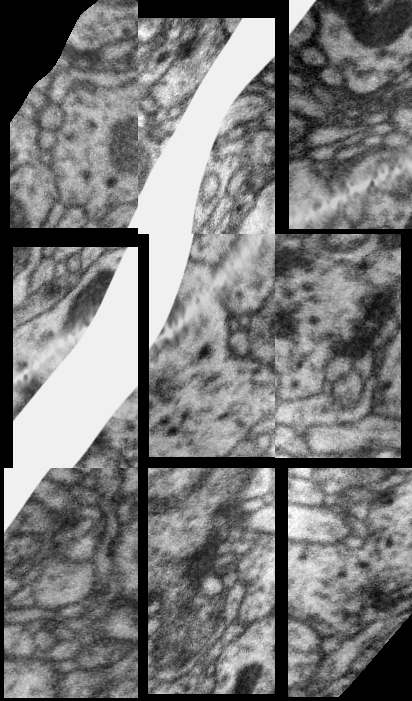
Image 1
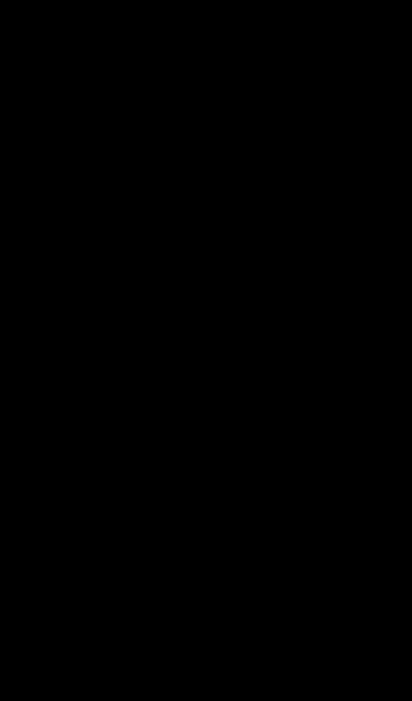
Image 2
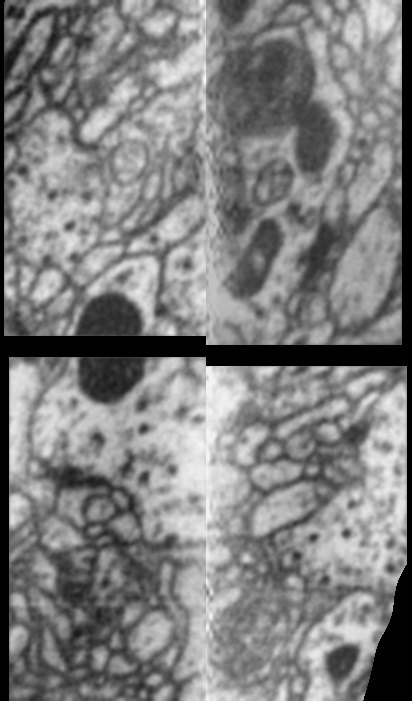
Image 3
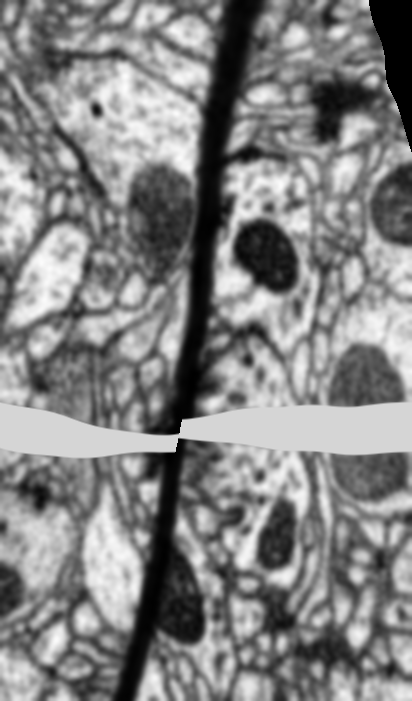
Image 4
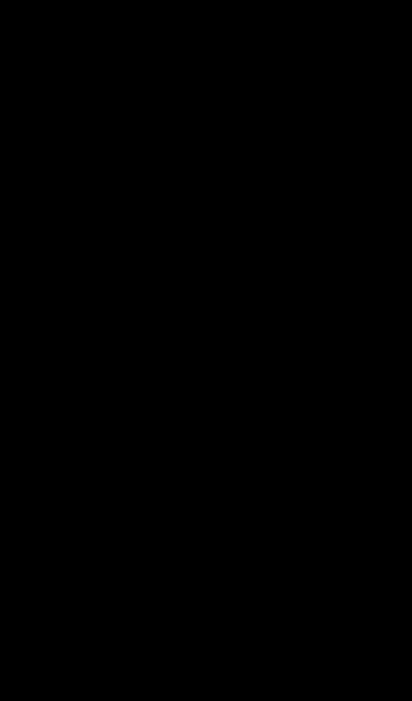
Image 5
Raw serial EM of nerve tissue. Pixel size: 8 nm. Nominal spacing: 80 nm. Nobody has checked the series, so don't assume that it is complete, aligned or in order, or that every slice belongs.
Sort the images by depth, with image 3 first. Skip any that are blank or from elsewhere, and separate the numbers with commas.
3, 1, 4

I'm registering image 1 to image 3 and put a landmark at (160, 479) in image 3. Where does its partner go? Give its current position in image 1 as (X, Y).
(167, 437)

